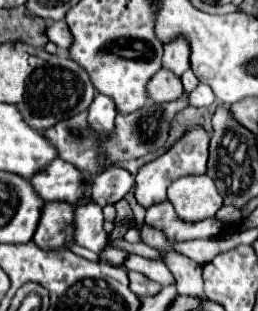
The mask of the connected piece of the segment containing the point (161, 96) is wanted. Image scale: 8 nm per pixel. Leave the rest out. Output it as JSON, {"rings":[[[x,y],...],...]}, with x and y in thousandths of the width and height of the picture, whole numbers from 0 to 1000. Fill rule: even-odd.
{"rings":[[[640,222],[609,228],[601,248],[585,248],[585,260],[570,267],[570,305],[601,331],[678,325],[694,318],[702,299],[709,299],[709,273],[694,248],[678,248],[663,228],[640,228]]]}

